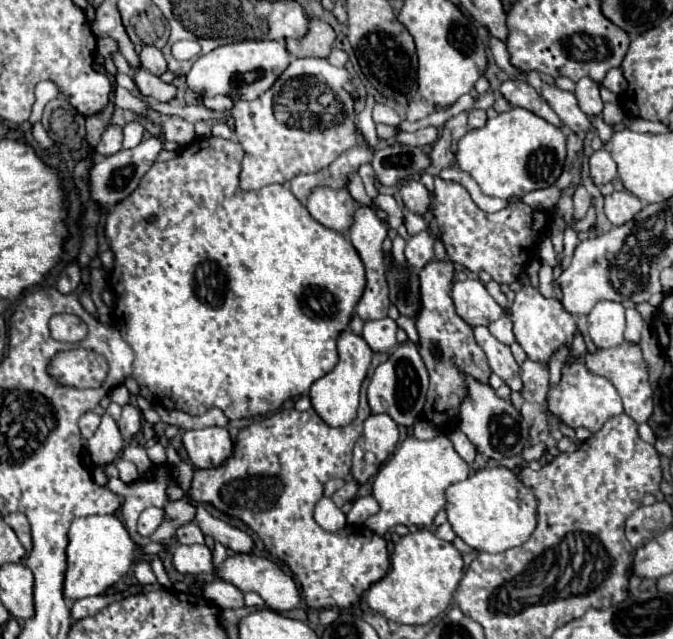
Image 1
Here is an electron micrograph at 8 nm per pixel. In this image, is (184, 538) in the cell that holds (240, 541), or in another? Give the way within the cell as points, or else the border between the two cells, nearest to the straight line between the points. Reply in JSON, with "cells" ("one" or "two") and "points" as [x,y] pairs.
{"cells":"two","points":[[194,521],[196,521],[197,526],[201,529],[201,532],[204,534],[204,537],[206,537]]}

